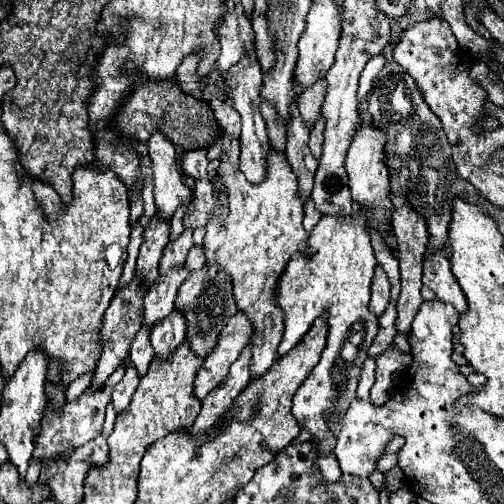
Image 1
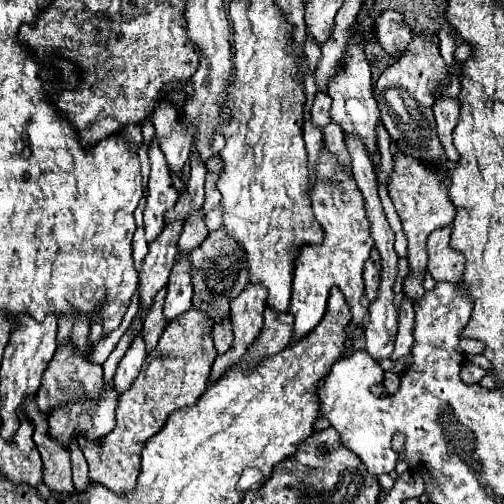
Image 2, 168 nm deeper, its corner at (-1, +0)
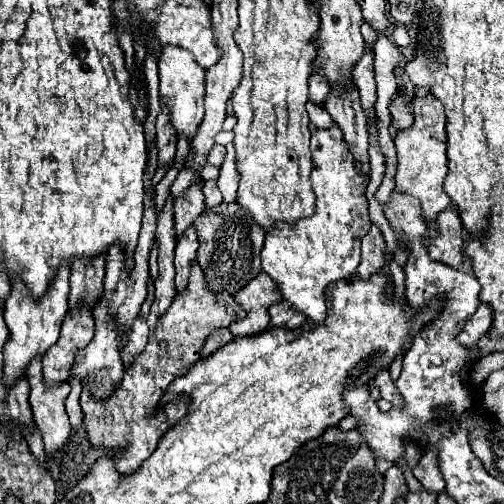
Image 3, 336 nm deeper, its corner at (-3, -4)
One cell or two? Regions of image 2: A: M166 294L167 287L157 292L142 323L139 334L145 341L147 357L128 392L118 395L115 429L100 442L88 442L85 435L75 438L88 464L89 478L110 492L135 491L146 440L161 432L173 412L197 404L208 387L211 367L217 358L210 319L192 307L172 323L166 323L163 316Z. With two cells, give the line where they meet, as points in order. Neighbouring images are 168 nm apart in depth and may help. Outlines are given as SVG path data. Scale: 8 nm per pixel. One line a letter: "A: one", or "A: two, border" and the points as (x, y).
A: two, border (166, 323), (156, 345), (147, 353)

